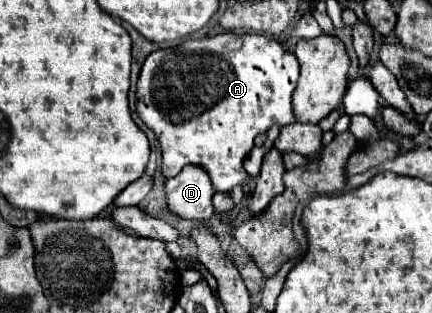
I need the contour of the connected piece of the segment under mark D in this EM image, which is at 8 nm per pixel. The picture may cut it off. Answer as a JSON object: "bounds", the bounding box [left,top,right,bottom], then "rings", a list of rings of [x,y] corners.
{"bounds":[166,164,214,222],"rings":[[[188,164],[174,178],[166,180],[168,208],[180,218],[192,222],[204,222],[214,214],[212,196],[214,186],[204,168]]]}

